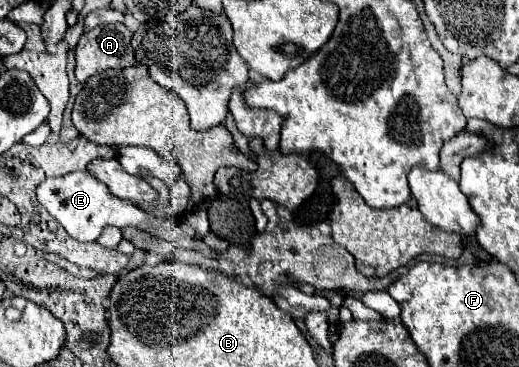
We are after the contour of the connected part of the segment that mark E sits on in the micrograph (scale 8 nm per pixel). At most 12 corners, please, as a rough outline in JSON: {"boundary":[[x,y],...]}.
{"boundary":[[87,171],[45,179],[37,201],[77,241],[103,227],[169,227]]}

